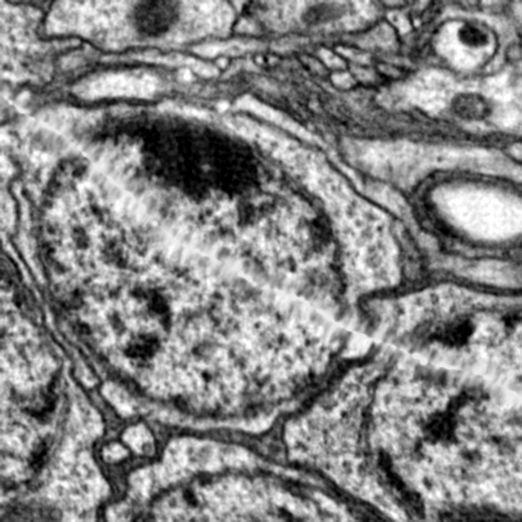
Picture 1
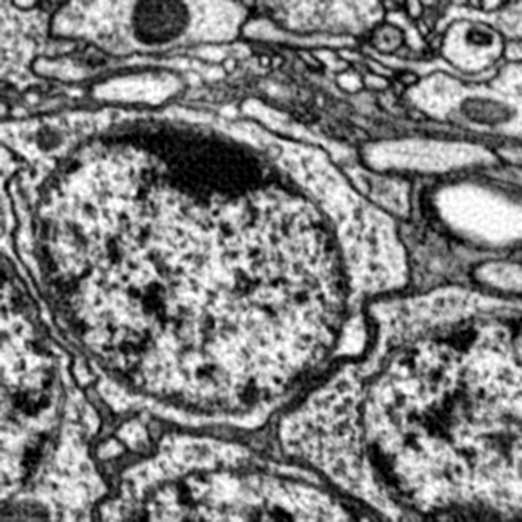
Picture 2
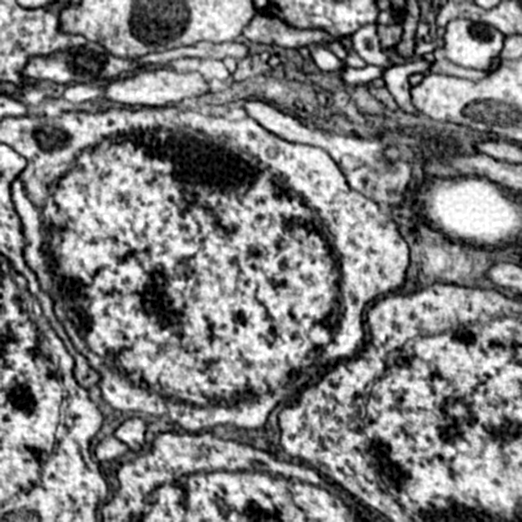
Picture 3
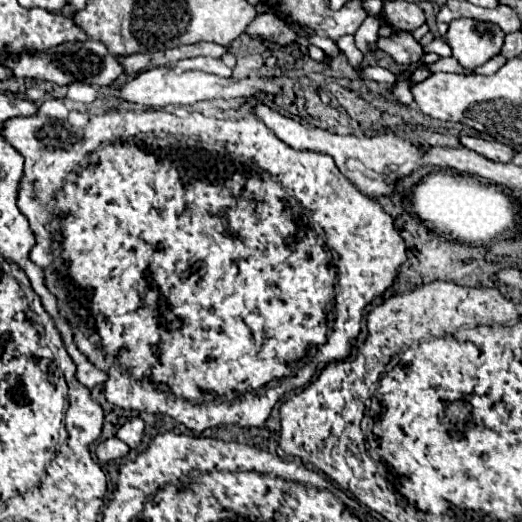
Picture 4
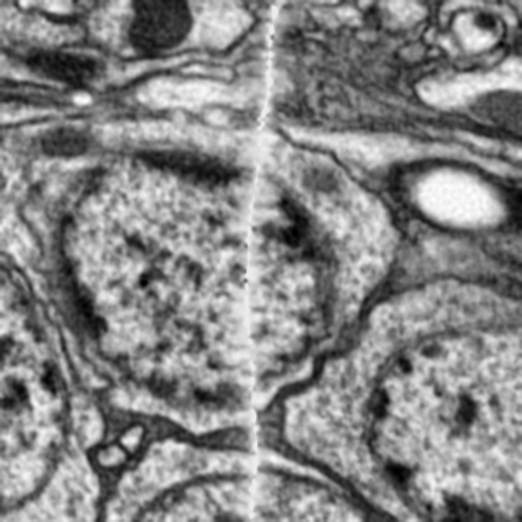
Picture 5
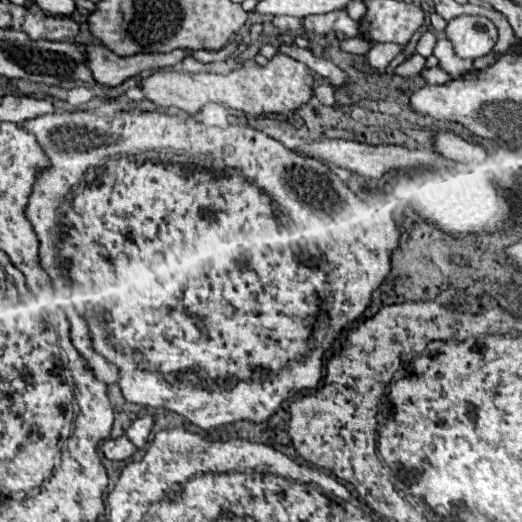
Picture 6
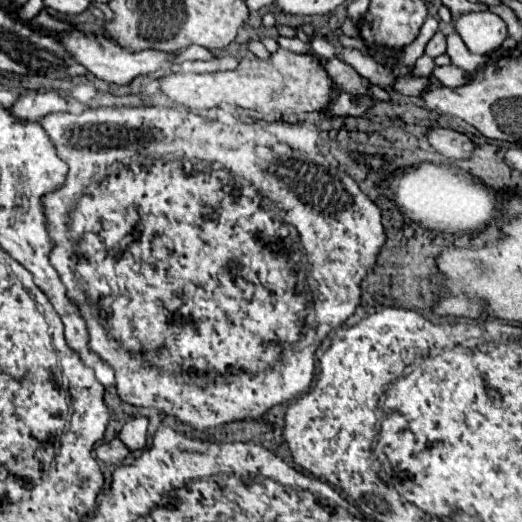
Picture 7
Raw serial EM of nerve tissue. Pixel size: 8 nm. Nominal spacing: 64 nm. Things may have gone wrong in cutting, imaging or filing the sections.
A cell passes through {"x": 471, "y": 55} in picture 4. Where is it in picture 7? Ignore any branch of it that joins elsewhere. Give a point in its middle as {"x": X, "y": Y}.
{"x": 483, "y": 33}

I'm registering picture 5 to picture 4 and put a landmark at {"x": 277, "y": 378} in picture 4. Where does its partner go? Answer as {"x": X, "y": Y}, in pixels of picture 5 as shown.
{"x": 277, "y": 372}

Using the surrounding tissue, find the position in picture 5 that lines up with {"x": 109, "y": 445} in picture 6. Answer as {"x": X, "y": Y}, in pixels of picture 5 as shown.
{"x": 102, "y": 453}

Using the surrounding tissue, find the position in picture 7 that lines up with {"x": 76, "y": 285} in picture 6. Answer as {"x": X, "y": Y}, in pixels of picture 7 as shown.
{"x": 81, "y": 280}

